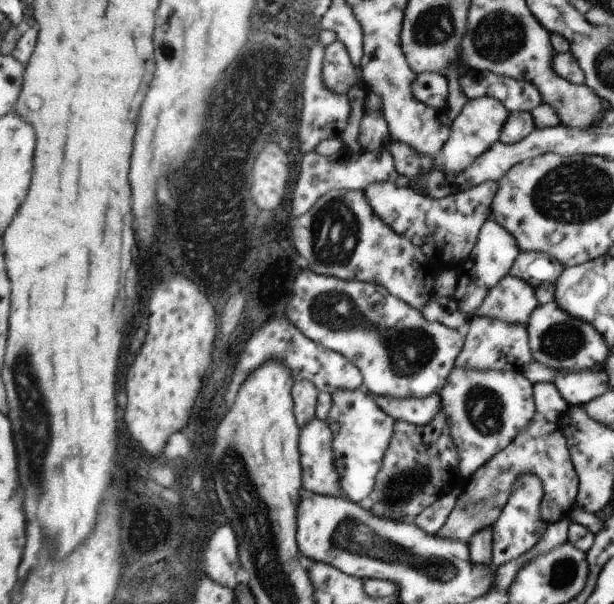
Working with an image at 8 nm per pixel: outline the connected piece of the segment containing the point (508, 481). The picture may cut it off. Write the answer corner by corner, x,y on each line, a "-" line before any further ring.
537,417
535,421
531,421
527,429
519,433
519,437
511,443
511,447
499,451
495,459
479,467
479,471
461,485
463,493
457,497
455,507
449,513
443,527
437,531
437,537
469,543
471,535
475,535
479,529
493,527
495,521
501,517
503,507
507,507
507,499
511,499
511,487
515,479
519,479
519,475
523,473
533,473
543,483
543,507
541,507
543,521
549,525
559,523
559,519
567,519
575,505
579,481
569,459
565,437
559,433
555,423

